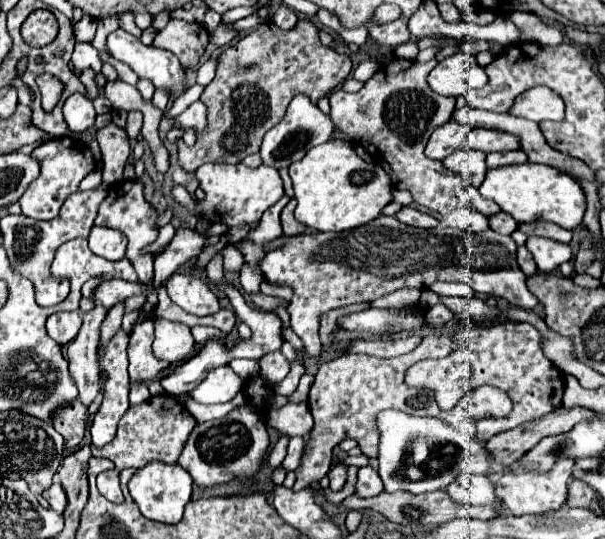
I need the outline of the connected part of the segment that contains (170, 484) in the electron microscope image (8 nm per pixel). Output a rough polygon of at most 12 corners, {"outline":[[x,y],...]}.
{"outline":[[151,461],[129,479],[139,511],[179,523],[191,499],[181,465]]}

